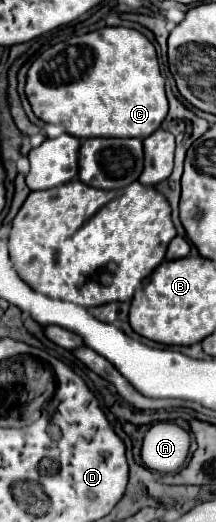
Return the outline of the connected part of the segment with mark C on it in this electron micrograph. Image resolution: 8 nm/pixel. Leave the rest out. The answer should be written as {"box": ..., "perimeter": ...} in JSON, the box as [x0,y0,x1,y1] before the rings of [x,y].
{"box":[24,28,168,140],"perimeter":[[[102,28],[50,46],[32,62],[24,92],[36,118],[48,124],[58,124],[66,134],[81,140],[94,137],[146,138],[160,128],[168,112],[156,50],[144,34],[130,28]]]}

